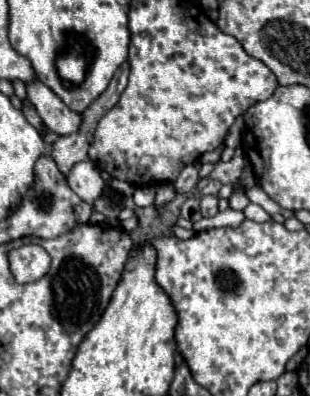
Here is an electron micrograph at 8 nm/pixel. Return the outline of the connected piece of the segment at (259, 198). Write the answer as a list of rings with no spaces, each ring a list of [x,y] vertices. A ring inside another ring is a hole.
[[[254,186],[250,189],[246,188],[246,196],[248,196],[251,202],[262,206],[262,208],[264,208],[264,210],[266,210],[271,216],[282,214],[285,219],[294,216],[293,211],[280,208],[280,206],[270,199],[259,186]]]

